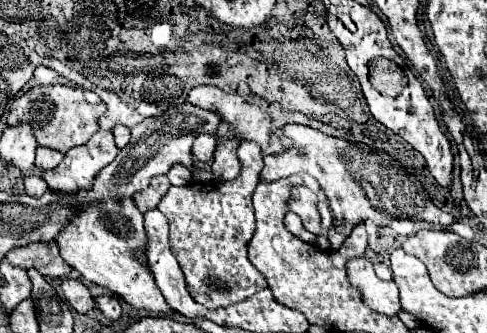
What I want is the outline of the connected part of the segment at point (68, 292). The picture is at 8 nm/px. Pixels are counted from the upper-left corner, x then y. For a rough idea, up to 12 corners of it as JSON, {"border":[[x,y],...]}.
{"border":[[63,279],[67,303],[81,315],[95,307],[95,299],[79,279]]}

